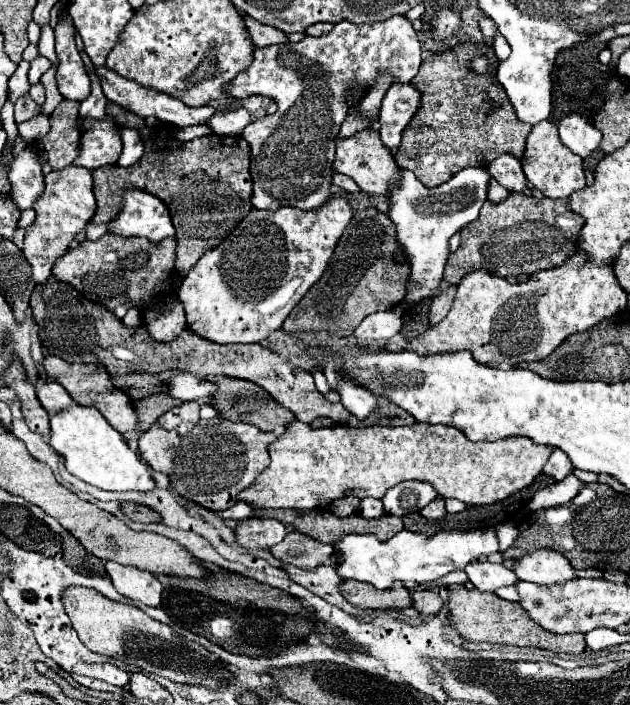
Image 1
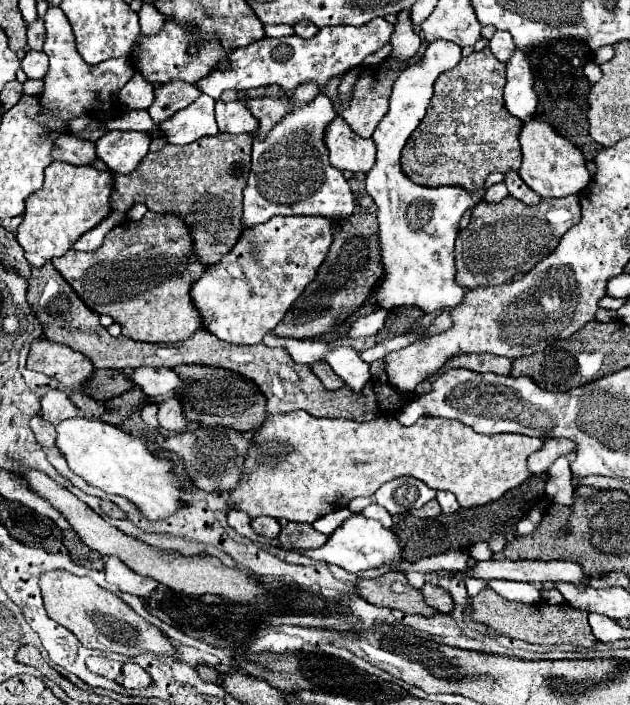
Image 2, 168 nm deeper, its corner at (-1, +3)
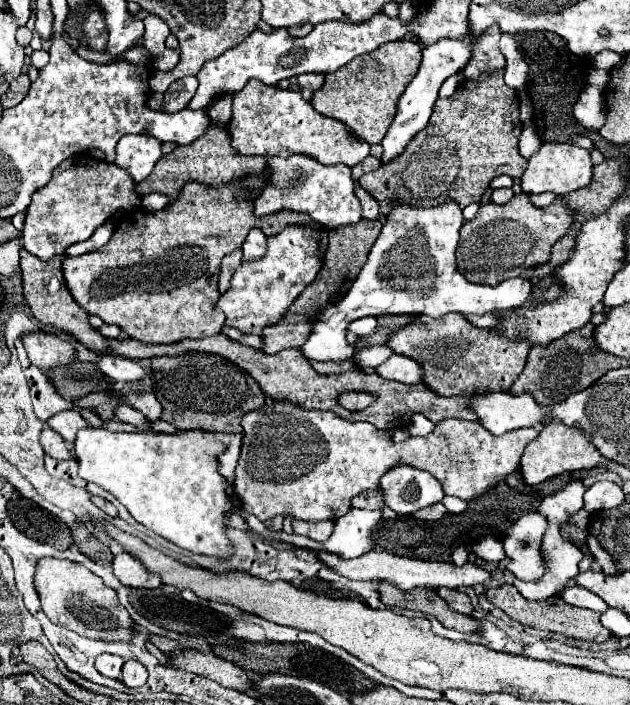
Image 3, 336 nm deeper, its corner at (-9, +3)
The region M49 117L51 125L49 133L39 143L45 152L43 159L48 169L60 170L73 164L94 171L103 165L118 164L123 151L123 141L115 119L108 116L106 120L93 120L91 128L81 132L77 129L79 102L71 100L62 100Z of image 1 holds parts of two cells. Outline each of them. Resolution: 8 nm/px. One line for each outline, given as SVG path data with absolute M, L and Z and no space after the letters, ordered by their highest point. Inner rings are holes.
M62 100L49 117L51 125L49 133L44 136L39 145L41 145L45 152L43 159L46 167L51 170L60 170L73 164L78 154L80 154L81 131L77 129L79 102Z
M110 116L106 120L93 120L91 128L81 132L80 154L73 165L94 171L103 165L118 164L123 141L114 120Z

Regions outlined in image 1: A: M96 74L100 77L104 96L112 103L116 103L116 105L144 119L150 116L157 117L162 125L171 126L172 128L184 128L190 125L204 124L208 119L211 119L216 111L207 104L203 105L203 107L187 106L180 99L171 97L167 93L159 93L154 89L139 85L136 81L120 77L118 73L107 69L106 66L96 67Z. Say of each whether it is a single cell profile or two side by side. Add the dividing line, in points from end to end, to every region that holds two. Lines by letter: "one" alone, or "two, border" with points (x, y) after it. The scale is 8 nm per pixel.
A: one

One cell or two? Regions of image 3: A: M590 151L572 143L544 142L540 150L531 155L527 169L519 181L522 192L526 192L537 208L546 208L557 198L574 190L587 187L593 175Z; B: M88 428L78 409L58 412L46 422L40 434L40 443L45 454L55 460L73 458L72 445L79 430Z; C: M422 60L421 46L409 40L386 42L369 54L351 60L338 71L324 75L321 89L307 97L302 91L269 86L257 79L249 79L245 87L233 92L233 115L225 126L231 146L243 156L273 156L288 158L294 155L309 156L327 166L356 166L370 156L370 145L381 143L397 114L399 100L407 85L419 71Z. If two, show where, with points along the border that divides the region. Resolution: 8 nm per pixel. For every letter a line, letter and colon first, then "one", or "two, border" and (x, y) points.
A: two, border (529, 195), (544, 191), (551, 191), (556, 195)
B: two, border (45, 426), (47, 425), (56, 431), (71, 445)
C: two, border (309, 97), (310, 103), (318, 111), (324, 115), (335, 117), (369, 145)

